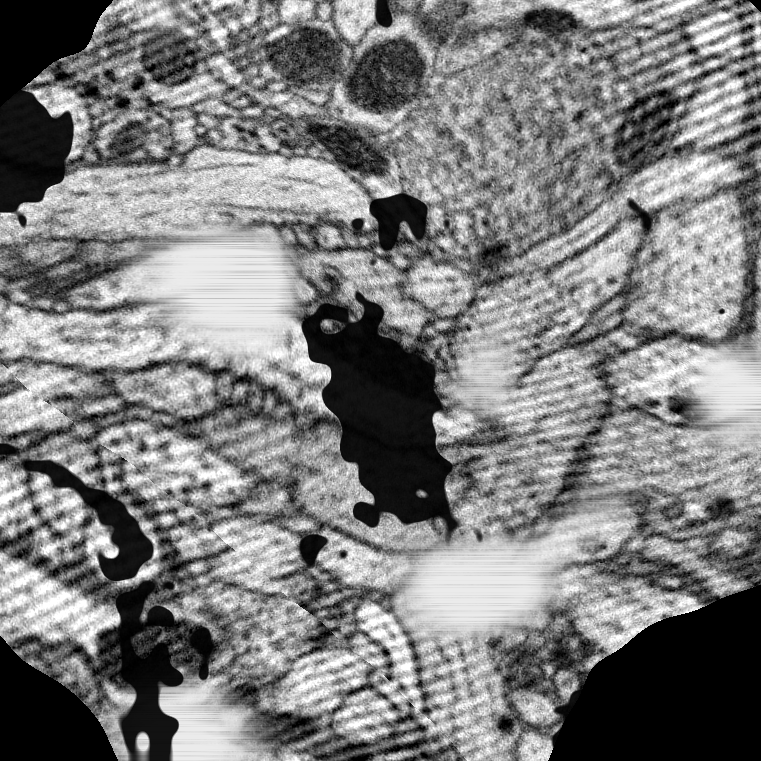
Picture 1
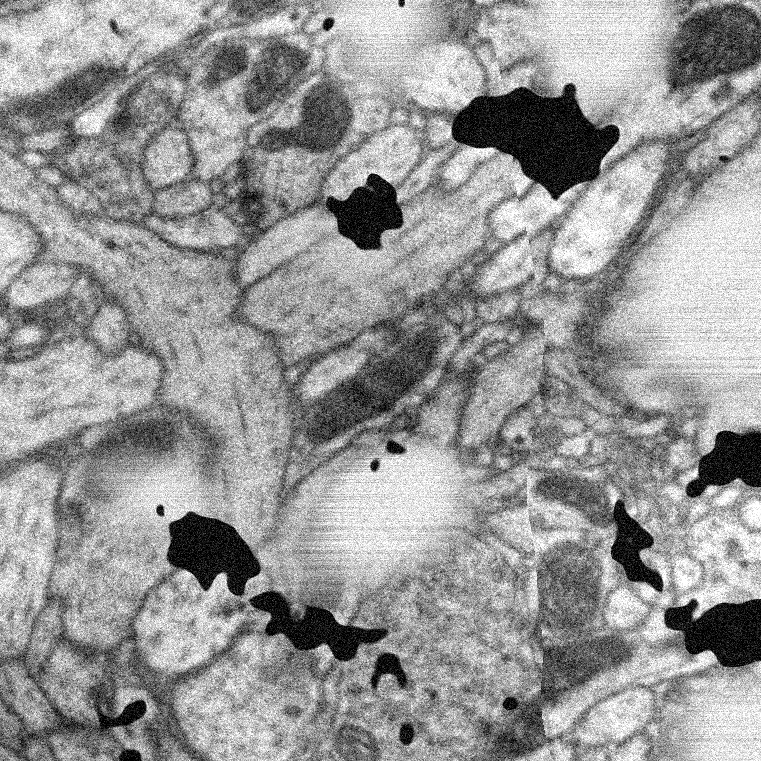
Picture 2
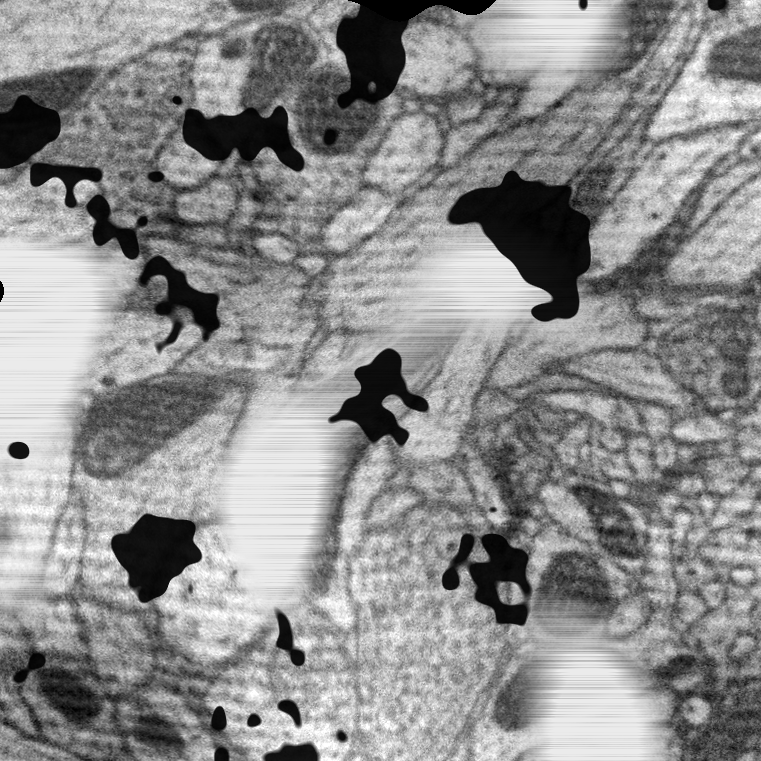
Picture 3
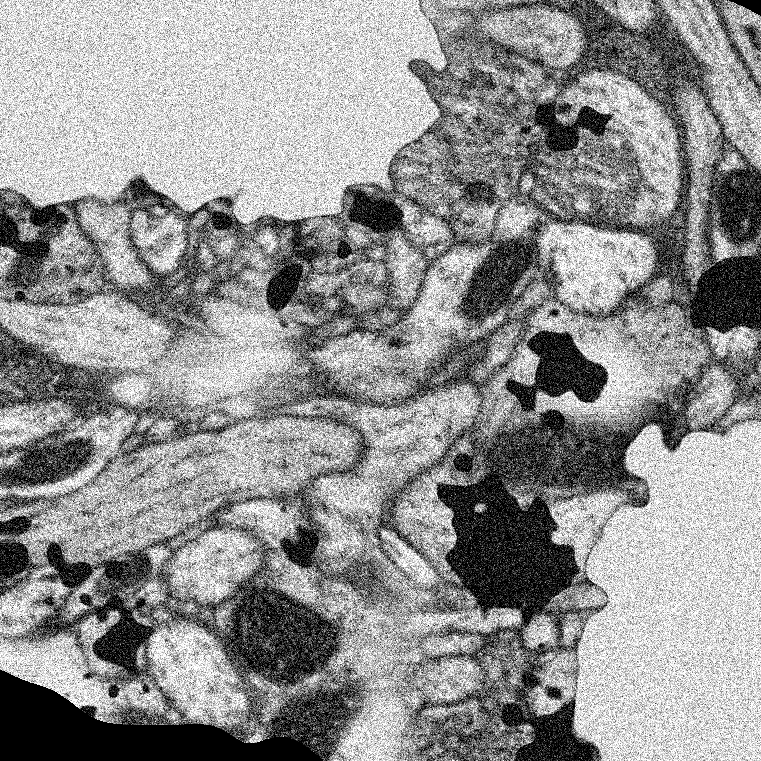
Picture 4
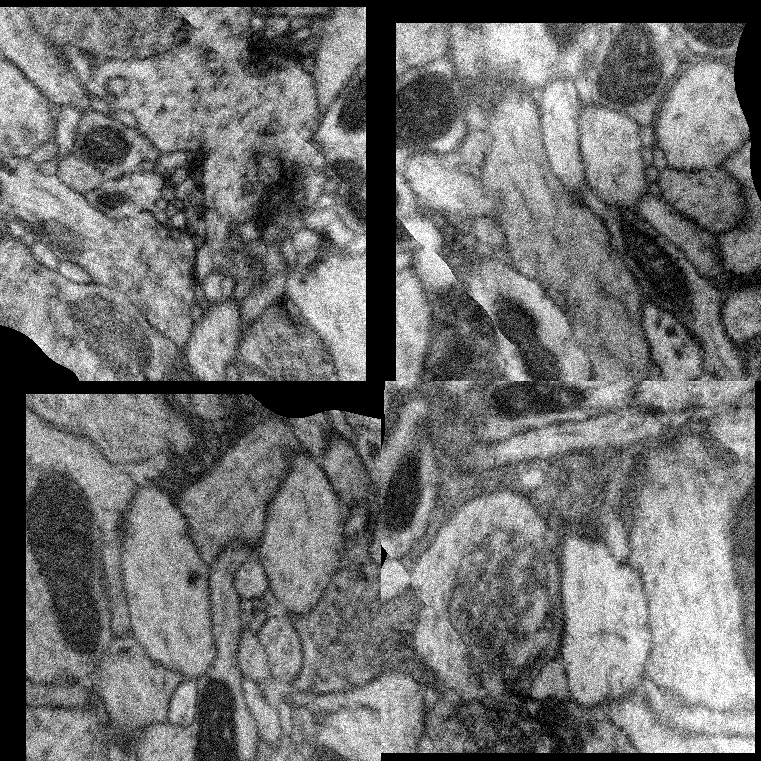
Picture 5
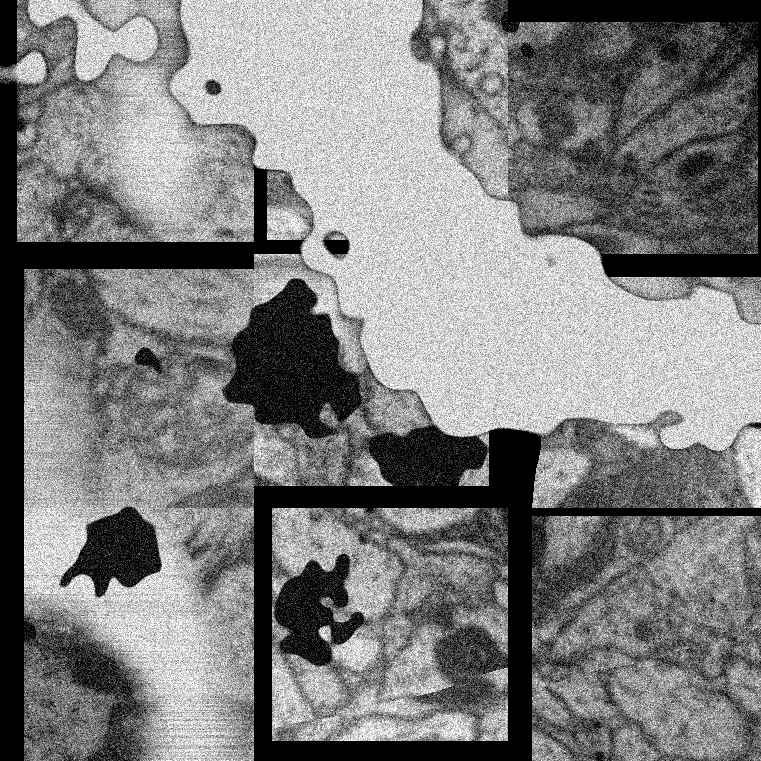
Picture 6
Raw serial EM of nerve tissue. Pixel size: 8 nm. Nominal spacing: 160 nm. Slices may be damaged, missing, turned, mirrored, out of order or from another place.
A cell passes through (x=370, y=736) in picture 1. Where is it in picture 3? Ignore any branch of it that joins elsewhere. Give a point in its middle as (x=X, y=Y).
(x=191, y=154)

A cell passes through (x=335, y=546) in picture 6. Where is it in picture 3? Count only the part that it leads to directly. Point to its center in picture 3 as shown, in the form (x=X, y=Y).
(x=414, y=143)

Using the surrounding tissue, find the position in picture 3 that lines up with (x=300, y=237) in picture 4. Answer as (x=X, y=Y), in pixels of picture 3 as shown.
(x=530, y=458)

